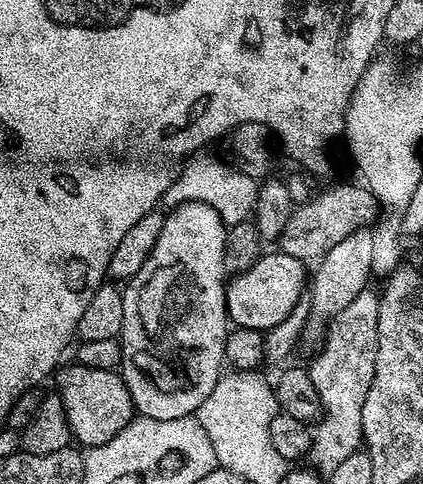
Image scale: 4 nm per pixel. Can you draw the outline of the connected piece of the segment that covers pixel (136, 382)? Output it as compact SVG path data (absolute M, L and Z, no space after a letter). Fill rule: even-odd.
M185 201L165 216L154 251L142 263L142 271L123 286L124 322L118 338L122 358L118 372L132 396L133 410L150 419L182 419L202 407L206 395L214 391L224 361L224 341L230 332L226 304L224 248L228 234L224 220L201 201Z

